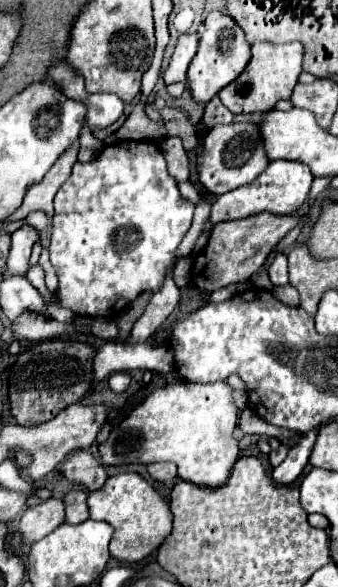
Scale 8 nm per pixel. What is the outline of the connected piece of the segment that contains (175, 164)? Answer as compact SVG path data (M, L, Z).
M166 137L164 143L160 145L162 155L168 163L168 173L176 179L176 181L188 181L190 169L188 169L188 157L184 153L184 147L180 143L178 137Z

